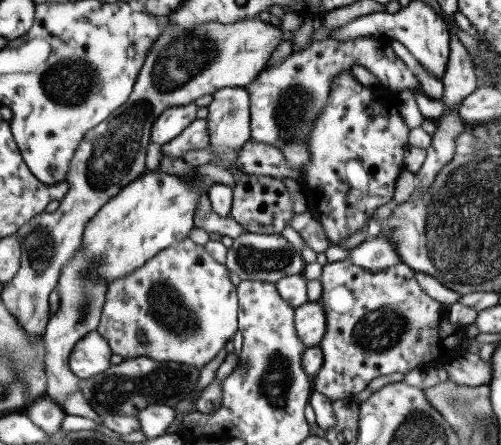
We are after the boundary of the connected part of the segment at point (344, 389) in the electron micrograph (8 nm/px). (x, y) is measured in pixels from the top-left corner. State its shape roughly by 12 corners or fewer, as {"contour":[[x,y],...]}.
{"contour":[[400,262],[321,267],[326,334],[311,390],[466,353],[466,326]]}

